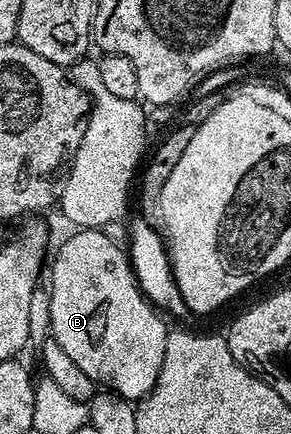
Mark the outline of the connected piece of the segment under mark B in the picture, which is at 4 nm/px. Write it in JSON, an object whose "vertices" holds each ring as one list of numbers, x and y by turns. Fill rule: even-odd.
{"vertices":[[79,228,71,233,75,234,60,244,55,263,49,266,51,303,47,310,51,313,50,337,61,344,65,356,69,356,69,360,73,360,73,364,77,364,77,368,100,387,128,400,142,400,157,384,157,376,161,376,169,326,163,323,164,315,139,291,128,251,118,241,99,228]]}

